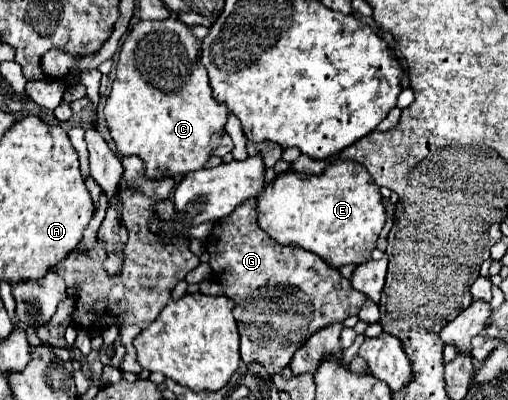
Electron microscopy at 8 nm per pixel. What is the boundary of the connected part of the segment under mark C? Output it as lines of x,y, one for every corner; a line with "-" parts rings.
168,17
164,21
138,21
132,25
118,51
116,79
104,115
118,155
138,155
146,163
148,179
160,179
162,175
186,175
206,165
210,153
220,145
228,109
212,97
208,73
200,65
200,41
188,25
176,17

